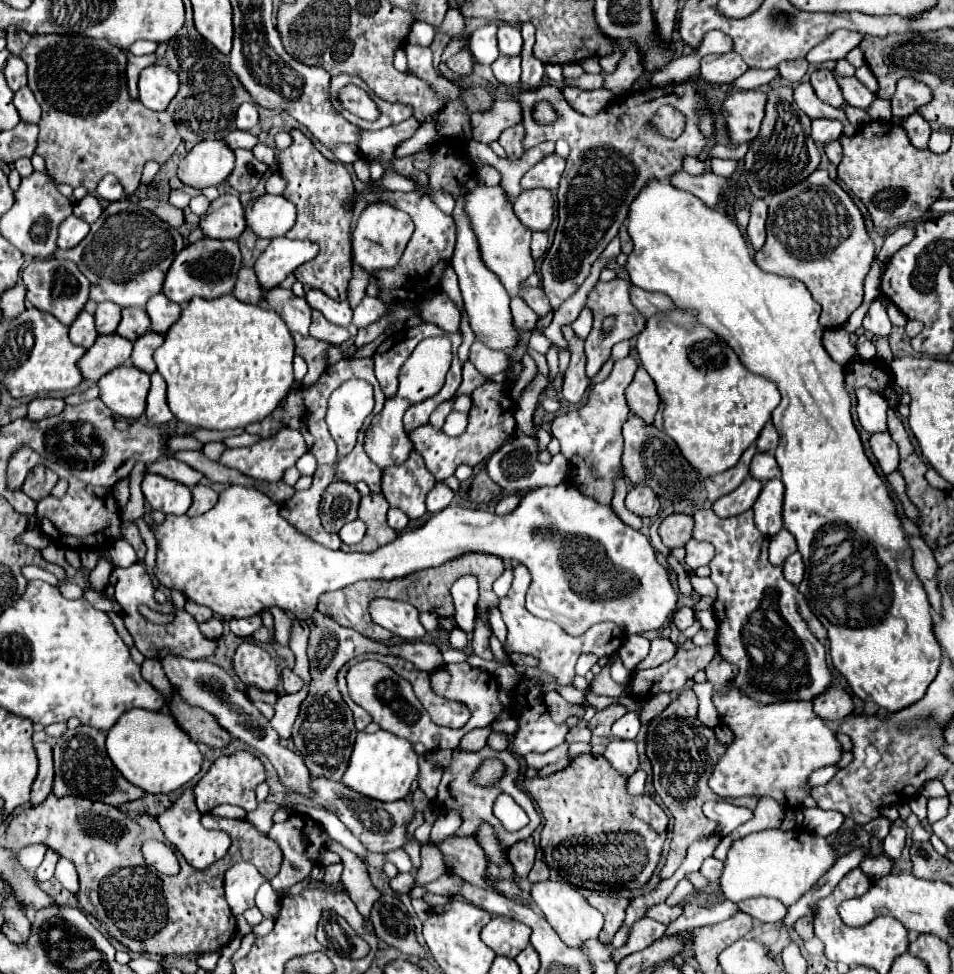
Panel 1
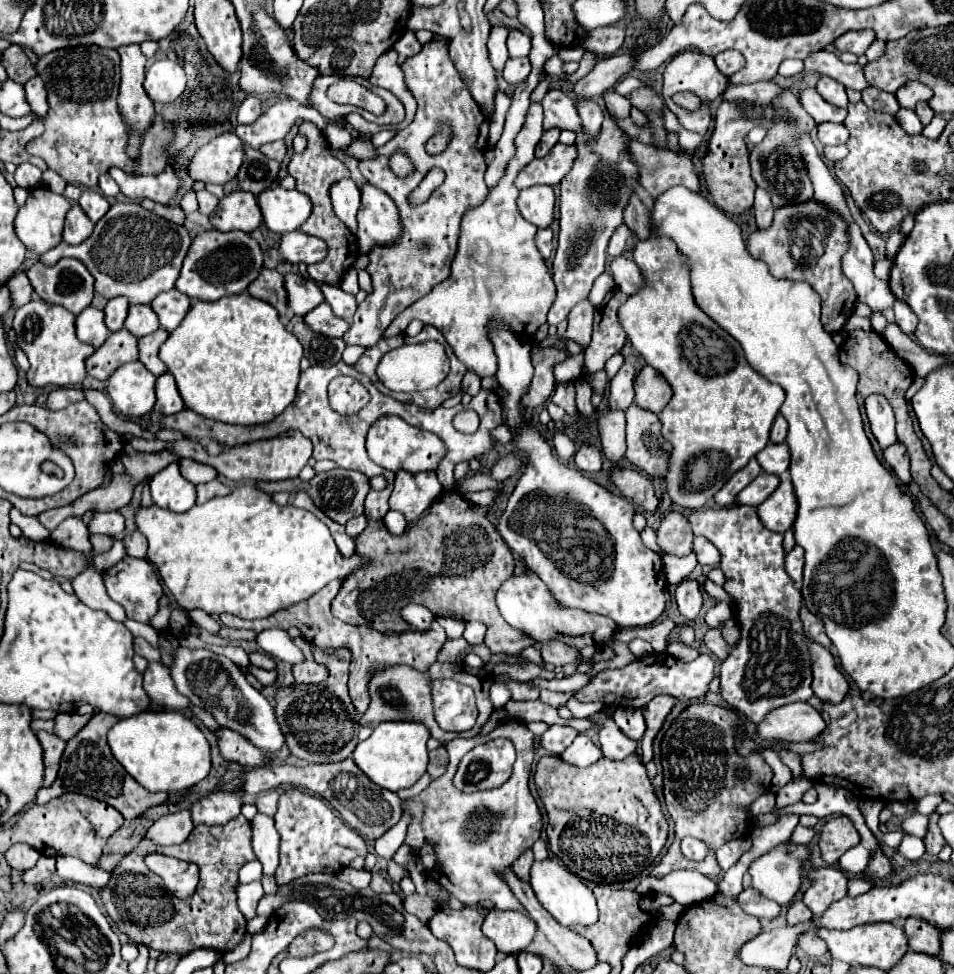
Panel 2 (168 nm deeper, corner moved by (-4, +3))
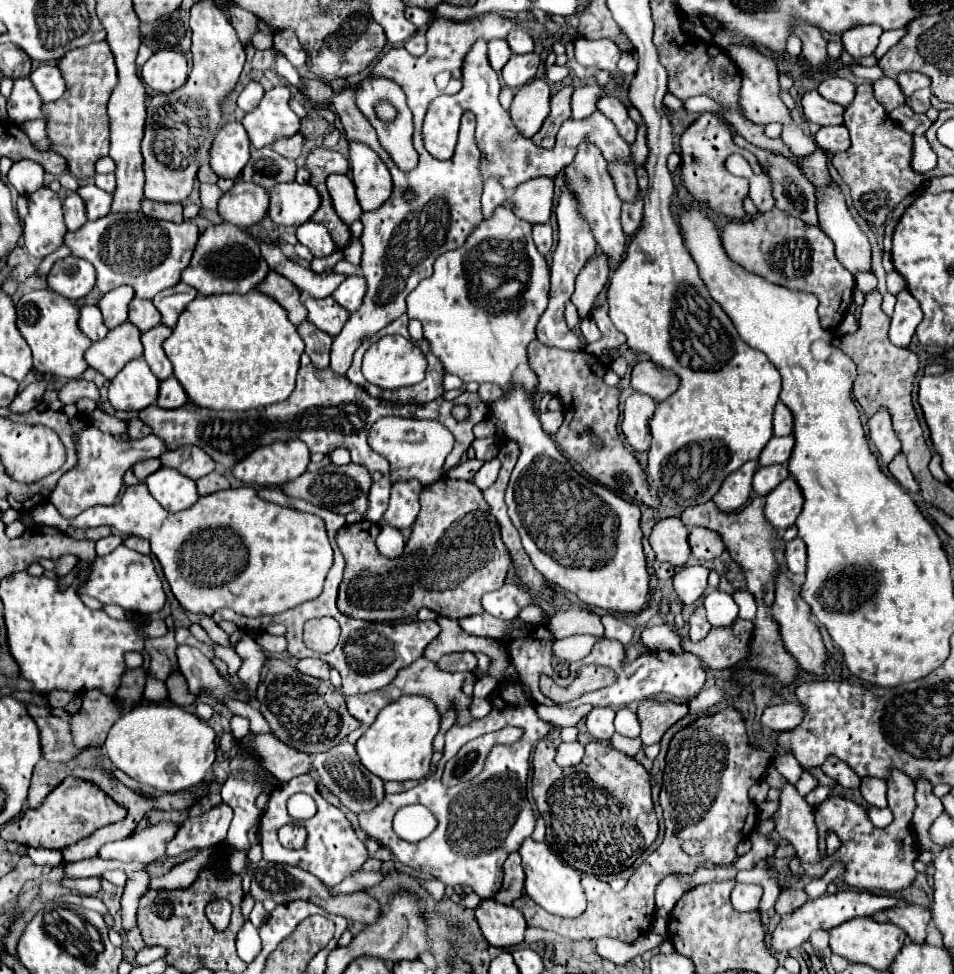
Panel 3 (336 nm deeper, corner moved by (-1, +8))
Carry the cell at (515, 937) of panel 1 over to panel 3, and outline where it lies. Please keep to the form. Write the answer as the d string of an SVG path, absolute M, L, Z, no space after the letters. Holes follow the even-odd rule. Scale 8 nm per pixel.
M485 899L475 909L475 915L489 945L509 949L523 943L523 933L527 925L519 909L501 905L495 899Z

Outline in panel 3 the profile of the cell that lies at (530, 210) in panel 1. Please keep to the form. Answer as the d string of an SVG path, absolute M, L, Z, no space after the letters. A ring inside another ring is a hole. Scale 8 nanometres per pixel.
M537 177L521 183L515 189L515 215L523 221L547 223L553 205L553 181L549 177Z

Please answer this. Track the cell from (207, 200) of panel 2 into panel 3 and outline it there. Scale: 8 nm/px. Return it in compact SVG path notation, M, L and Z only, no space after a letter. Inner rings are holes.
M201 183L199 195L201 195L201 207L203 209L217 209L217 201L221 199L221 189L217 185Z

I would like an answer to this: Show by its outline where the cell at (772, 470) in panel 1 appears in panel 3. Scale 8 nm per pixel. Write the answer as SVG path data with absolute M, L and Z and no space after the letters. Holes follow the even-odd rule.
M771 437L765 449L759 455L761 465L775 465L775 463L787 463L793 451L793 437Z

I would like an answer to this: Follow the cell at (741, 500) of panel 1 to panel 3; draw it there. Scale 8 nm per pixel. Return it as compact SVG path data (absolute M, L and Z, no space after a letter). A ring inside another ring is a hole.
M787 465L759 467L753 475L753 493L759 495L759 497L765 497L773 487L777 487L787 477L789 477Z

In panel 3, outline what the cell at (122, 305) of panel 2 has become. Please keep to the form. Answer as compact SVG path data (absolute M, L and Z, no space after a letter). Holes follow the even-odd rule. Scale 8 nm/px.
M117 287L103 295L103 299L99 301L99 309L101 309L105 325L109 329L127 321L127 307L129 307L131 299L133 299L131 287Z

